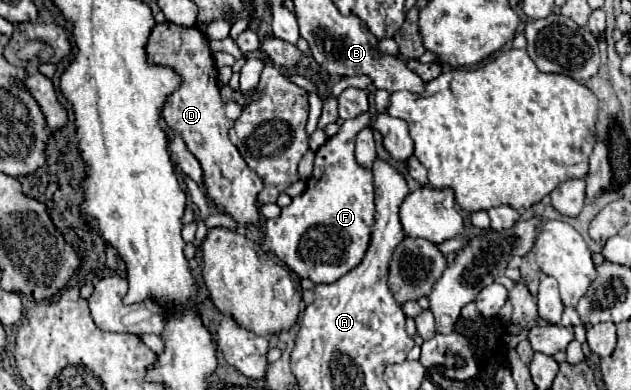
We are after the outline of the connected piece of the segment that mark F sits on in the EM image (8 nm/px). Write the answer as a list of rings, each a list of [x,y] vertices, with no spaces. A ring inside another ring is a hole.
[[[360,114],[360,118],[354,118],[352,122],[344,122],[338,130],[336,136],[332,136],[330,140],[326,140],[318,150],[316,150],[316,160],[314,160],[314,174],[310,176],[310,180],[306,182],[306,190],[296,196],[292,200],[290,206],[282,208],[282,214],[274,220],[266,220],[264,224],[264,244],[266,248],[278,258],[282,260],[290,270],[294,270],[300,278],[308,278],[314,284],[332,284],[336,282],[340,276],[344,276],[346,272],[350,272],[352,268],[356,268],[360,264],[360,260],[364,258],[364,252],[368,248],[370,242],[370,228],[374,222],[374,182],[372,182],[372,172],[364,170],[356,158],[354,158],[354,140],[356,140],[356,132],[360,132],[364,126],[368,126],[370,122],[370,114]],[[324,238],[326,244],[324,248],[320,248],[318,244],[308,244],[308,256],[304,256],[302,248],[304,248],[304,240],[318,240]]]

